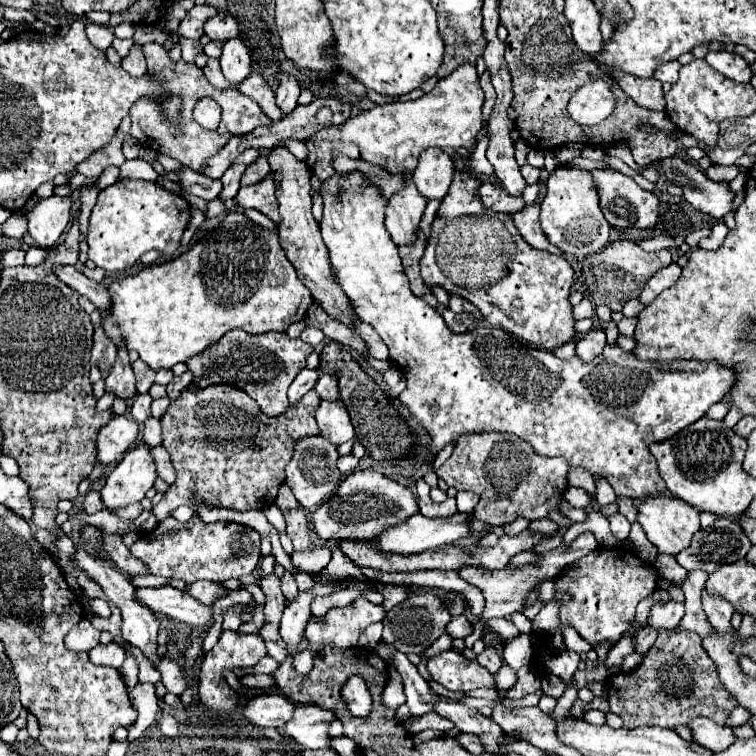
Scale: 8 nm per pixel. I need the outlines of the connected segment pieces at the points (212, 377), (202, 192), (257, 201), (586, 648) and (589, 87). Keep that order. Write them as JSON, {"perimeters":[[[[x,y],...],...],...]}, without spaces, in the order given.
{"perimeters":[[[[230,330],[228,334],[224,334],[224,338],[220,338],[220,342],[216,342],[216,346],[210,346],[208,350],[204,350],[204,354],[196,354],[196,358],[188,358],[186,366],[192,372],[190,386],[196,386],[196,388],[204,388],[204,386],[212,386],[212,384],[238,386],[252,400],[258,402],[258,406],[262,408],[262,412],[266,416],[280,416],[290,406],[288,396],[286,396],[288,386],[292,384],[292,380],[296,378],[296,374],[306,366],[306,358],[312,352],[314,352],[314,346],[302,342],[300,338],[288,338],[286,332],[248,334],[244,330]]],[[[182,168],[178,176],[180,176],[180,188],[184,194],[194,194],[208,202],[220,196],[220,180],[210,180],[190,168]]],[[[268,174],[268,178],[264,178],[264,182],[260,182],[260,184],[240,188],[236,202],[242,208],[254,208],[254,210],[262,212],[264,216],[268,216],[276,224],[280,222],[278,202],[276,202],[276,186],[274,186],[272,174]]],[[[562,628],[562,634],[564,634],[564,642],[570,650],[582,654],[582,652],[587,653],[592,650],[592,646],[574,630],[574,628]]],[[[596,78],[578,88],[567,106],[571,118],[585,126],[597,125],[605,120],[616,108],[612,86],[614,82]]]]}

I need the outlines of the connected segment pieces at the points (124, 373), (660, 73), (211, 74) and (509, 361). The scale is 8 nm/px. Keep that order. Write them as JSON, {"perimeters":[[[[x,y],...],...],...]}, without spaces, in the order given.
{"perimeters":[[[[118,346],[118,358],[106,376],[106,390],[114,392],[118,398],[134,398],[136,396],[136,386],[134,386],[134,374],[130,368],[128,360],[128,350],[124,346]]],[[[674,60],[674,62],[668,62],[668,64],[662,64],[660,70],[654,72],[654,78],[660,80],[662,84],[674,84],[678,80],[678,70],[680,70],[680,64]]],[[[214,58],[208,60],[208,66],[204,68],[204,76],[206,76],[208,82],[210,82],[214,88],[218,88],[218,90],[228,90],[228,88],[232,88],[232,84],[224,78],[224,74],[222,74],[222,70],[220,70],[220,66],[218,66],[218,60],[214,60]]],[[[350,172],[334,174],[324,180],[320,196],[324,202],[320,232],[330,252],[330,266],[336,284],[348,296],[354,312],[360,318],[366,318],[366,322],[380,334],[390,350],[390,360],[402,360],[400,368],[406,376],[406,390],[398,398],[428,430],[432,438],[432,454],[442,450],[448,442],[456,442],[458,436],[470,432],[514,432],[522,440],[530,442],[542,456],[562,456],[570,466],[590,470],[594,478],[608,478],[614,492],[620,496],[630,496],[634,500],[658,496],[666,490],[666,486],[656,470],[656,460],[650,456],[648,446],[674,436],[684,426],[702,418],[706,410],[720,402],[736,382],[736,372],[728,366],[720,366],[718,362],[680,360],[672,362],[672,366],[660,366],[638,360],[634,352],[624,352],[618,344],[606,344],[604,352],[596,360],[582,362],[576,356],[560,360],[552,352],[524,348],[524,344],[508,336],[504,330],[492,326],[476,326],[472,332],[452,334],[444,318],[410,292],[398,248],[392,238],[388,238],[388,230],[384,226],[386,198],[380,190],[366,182],[362,172]]]]}

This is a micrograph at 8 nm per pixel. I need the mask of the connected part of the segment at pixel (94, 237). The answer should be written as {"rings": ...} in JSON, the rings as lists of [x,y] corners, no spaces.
{"rings":[[[118,180],[102,190],[90,216],[88,258],[106,272],[124,272],[148,250],[172,256],[180,246],[180,236],[190,220],[190,204],[154,182]]]}

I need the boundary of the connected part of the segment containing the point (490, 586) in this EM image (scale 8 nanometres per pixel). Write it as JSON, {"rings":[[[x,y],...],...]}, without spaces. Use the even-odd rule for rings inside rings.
{"rings":[[[584,532],[584,534],[580,534],[580,536],[578,536],[574,542],[570,542],[570,544],[562,542],[558,548],[548,550],[548,552],[542,552],[536,562],[526,564],[526,566],[522,566],[522,568],[516,568],[516,570],[508,570],[508,568],[506,568],[506,570],[494,570],[494,572],[484,572],[484,570],[478,570],[478,568],[460,568],[458,574],[460,574],[466,582],[470,582],[470,584],[474,584],[478,590],[482,590],[482,594],[484,594],[484,598],[486,598],[486,608],[484,608],[482,620],[488,620],[488,618],[504,618],[504,616],[510,616],[510,614],[522,610],[522,606],[526,604],[528,594],[530,594],[532,590],[536,590],[544,580],[556,578],[568,564],[572,564],[574,560],[586,556],[586,554],[598,550],[598,548],[600,548],[600,544],[596,542],[594,534],[592,534],[592,532]]]}

